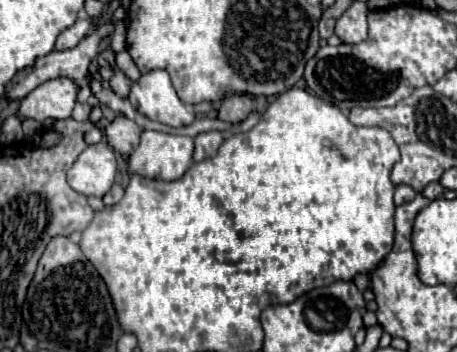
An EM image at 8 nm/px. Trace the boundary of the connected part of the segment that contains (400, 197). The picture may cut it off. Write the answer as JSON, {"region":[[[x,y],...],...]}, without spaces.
{"region":[[[400,184],[400,186],[396,186],[396,192],[394,192],[394,204],[400,206],[400,204],[404,204],[404,202],[412,202],[414,196],[416,196],[416,192],[414,192],[412,186]]]}

